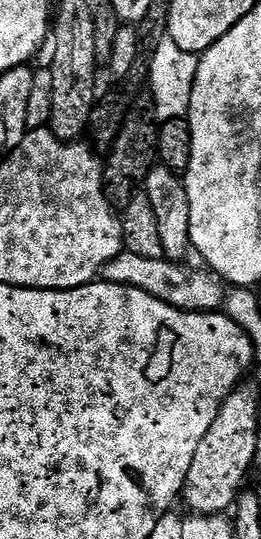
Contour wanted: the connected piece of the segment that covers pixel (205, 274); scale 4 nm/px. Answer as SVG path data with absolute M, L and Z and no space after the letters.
M127 251L104 265L102 277L115 285L138 287L138 291L146 291L146 295L154 295L154 299L162 299L162 303L187 313L211 313L219 310L226 296L225 282L211 271L188 269L179 261L169 261L164 257L146 259Z

